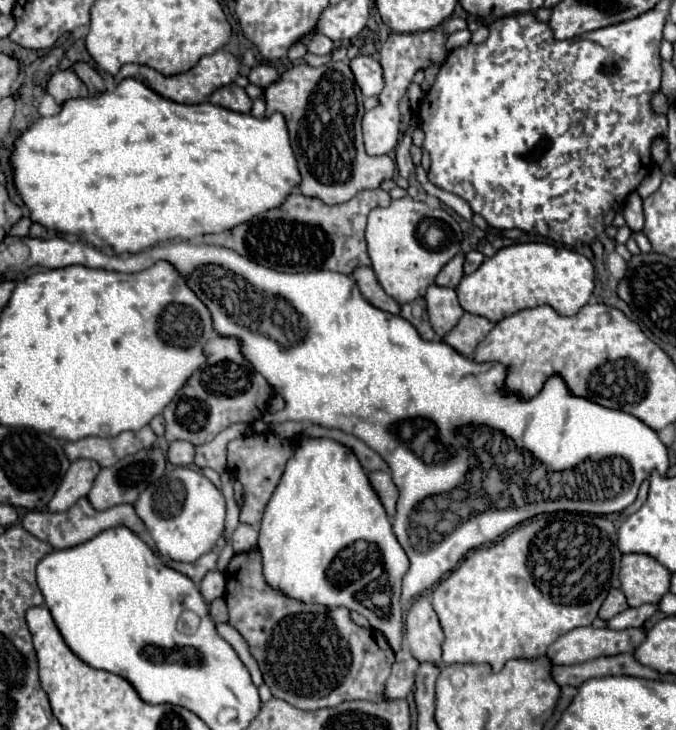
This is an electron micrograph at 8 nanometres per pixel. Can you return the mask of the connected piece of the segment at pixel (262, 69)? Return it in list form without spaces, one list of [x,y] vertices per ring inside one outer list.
[[[261,63],[261,65],[257,65],[257,67],[251,69],[251,73],[249,73],[249,83],[259,85],[259,87],[265,89],[265,87],[271,85],[273,81],[277,81],[277,77],[279,77],[279,73],[277,73],[275,67]]]

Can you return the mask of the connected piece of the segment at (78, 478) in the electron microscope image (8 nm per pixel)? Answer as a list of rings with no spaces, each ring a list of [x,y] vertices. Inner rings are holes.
[[[89,459],[73,461],[55,497],[49,501],[49,511],[67,511],[77,499],[87,497],[99,471],[101,465],[97,465],[97,461],[89,461]]]

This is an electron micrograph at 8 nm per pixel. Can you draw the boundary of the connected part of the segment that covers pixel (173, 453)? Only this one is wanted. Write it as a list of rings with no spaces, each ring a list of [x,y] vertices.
[[[173,441],[169,445],[169,451],[167,451],[167,457],[169,461],[175,465],[175,467],[189,467],[193,465],[193,457],[195,457],[195,447],[187,441]]]

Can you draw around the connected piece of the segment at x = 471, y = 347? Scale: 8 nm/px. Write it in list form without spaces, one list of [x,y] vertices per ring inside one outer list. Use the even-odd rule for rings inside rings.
[[[465,313],[461,317],[461,321],[445,335],[445,343],[451,345],[461,355],[473,357],[477,345],[489,335],[489,331],[493,327],[495,327],[495,323],[491,323],[489,319]]]

